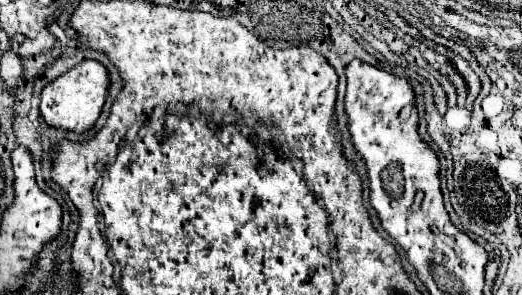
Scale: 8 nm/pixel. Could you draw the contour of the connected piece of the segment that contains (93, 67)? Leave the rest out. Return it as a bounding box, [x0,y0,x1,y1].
[40,60,110,132]

